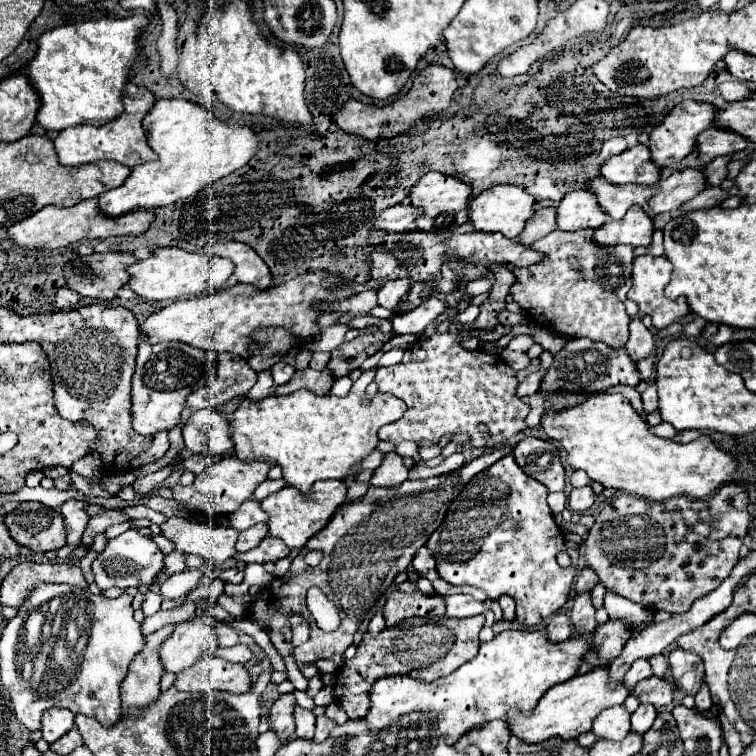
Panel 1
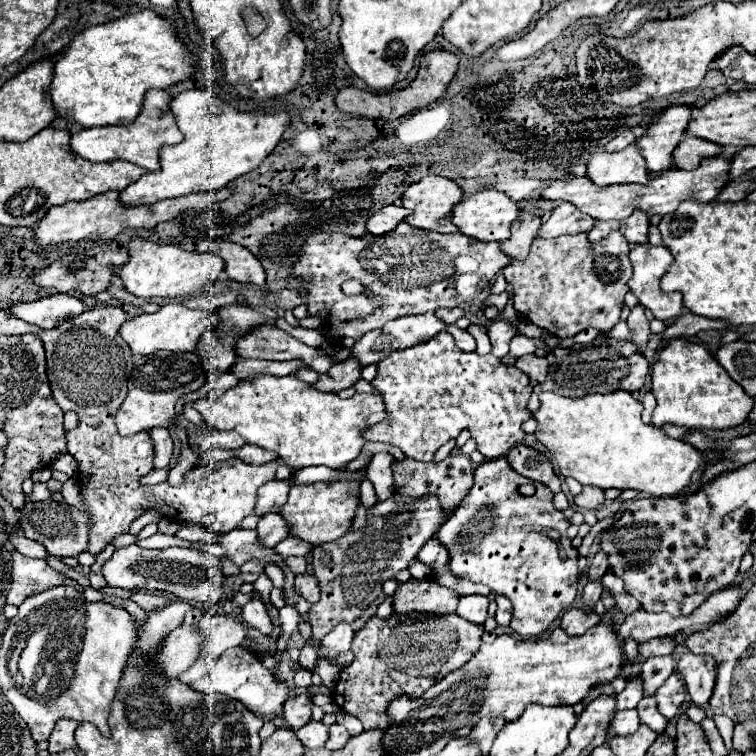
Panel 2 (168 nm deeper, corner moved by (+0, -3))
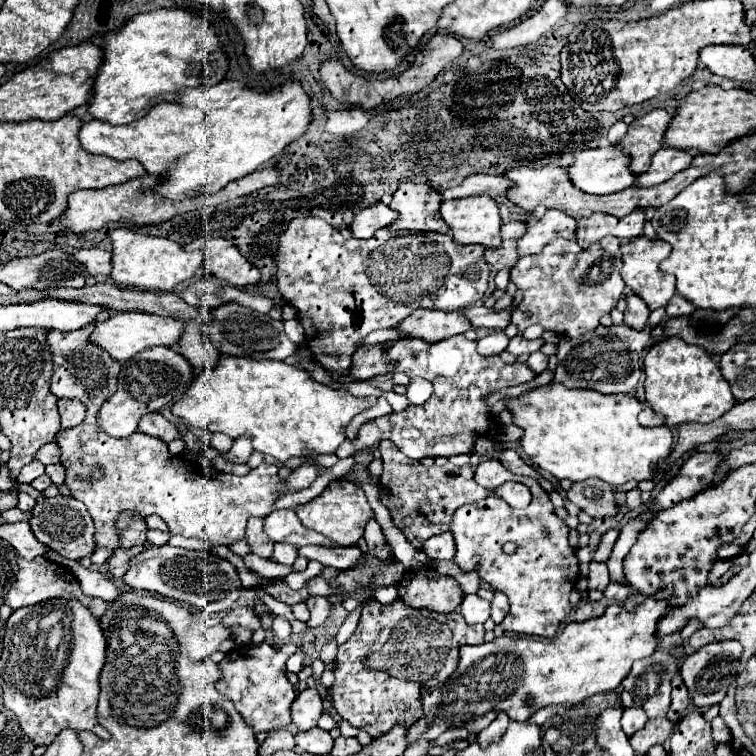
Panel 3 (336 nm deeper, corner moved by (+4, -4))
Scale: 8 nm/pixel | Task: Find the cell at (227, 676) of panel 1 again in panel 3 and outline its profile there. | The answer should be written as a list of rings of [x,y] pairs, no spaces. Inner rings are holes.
[[[271,643],[235,647],[227,655],[227,657],[233,657],[233,653],[235,653],[235,657],[223,659],[219,663],[221,679],[217,681],[217,691],[233,701],[235,709],[241,713],[245,723],[253,727],[255,733],[285,729],[291,723],[289,707],[291,707],[293,699],[297,697],[297,693],[285,677],[285,661],[295,651],[297,651],[297,647],[293,643],[281,645],[279,649],[273,647]]]

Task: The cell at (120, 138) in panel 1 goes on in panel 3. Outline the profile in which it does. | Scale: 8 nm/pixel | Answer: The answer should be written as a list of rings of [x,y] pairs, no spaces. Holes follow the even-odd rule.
[[[179,100],[173,103],[157,103],[151,107],[151,111],[127,125],[113,127],[105,121],[89,121],[81,127],[79,131],[79,143],[85,151],[93,155],[107,155],[111,159],[127,161],[135,159],[139,161],[149,175],[163,175],[167,167],[181,155],[189,153],[191,149],[197,147],[193,143],[193,133],[205,123],[205,117],[199,109],[195,107],[181,107]]]

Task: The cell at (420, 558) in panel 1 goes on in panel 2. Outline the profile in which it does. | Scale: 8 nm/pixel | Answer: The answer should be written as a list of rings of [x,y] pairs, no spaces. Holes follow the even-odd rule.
[[[431,538],[421,550],[419,550],[419,556],[417,556],[421,562],[425,562],[427,566],[445,566],[449,562],[449,552],[447,548],[437,540],[437,538]]]

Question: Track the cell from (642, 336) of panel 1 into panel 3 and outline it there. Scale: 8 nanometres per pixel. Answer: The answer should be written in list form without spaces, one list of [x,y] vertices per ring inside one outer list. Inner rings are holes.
[[[625,291],[625,299],[627,299],[627,309],[625,309],[625,325],[631,329],[643,329],[647,325],[649,319],[649,307],[645,305],[645,301],[641,297],[637,297],[633,291]]]

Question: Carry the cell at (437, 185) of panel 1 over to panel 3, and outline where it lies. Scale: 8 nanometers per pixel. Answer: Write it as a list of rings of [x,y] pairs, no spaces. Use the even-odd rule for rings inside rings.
[[[401,183],[393,193],[391,209],[399,211],[399,217],[391,223],[391,229],[409,231],[435,231],[449,233],[447,223],[439,215],[443,195],[425,183]]]

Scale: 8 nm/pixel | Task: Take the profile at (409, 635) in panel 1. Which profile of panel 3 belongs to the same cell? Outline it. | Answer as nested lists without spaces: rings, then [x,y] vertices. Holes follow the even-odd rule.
[[[371,599],[363,605],[361,619],[353,637],[339,647],[337,669],[333,683],[333,705],[339,715],[349,721],[353,727],[365,729],[371,737],[387,733],[395,725],[413,725],[421,715],[421,689],[439,689],[459,665],[459,647],[461,645],[479,645],[483,643],[483,625],[467,625],[461,613],[433,613],[427,609],[407,607],[403,601],[393,601],[391,605],[381,605]]]

